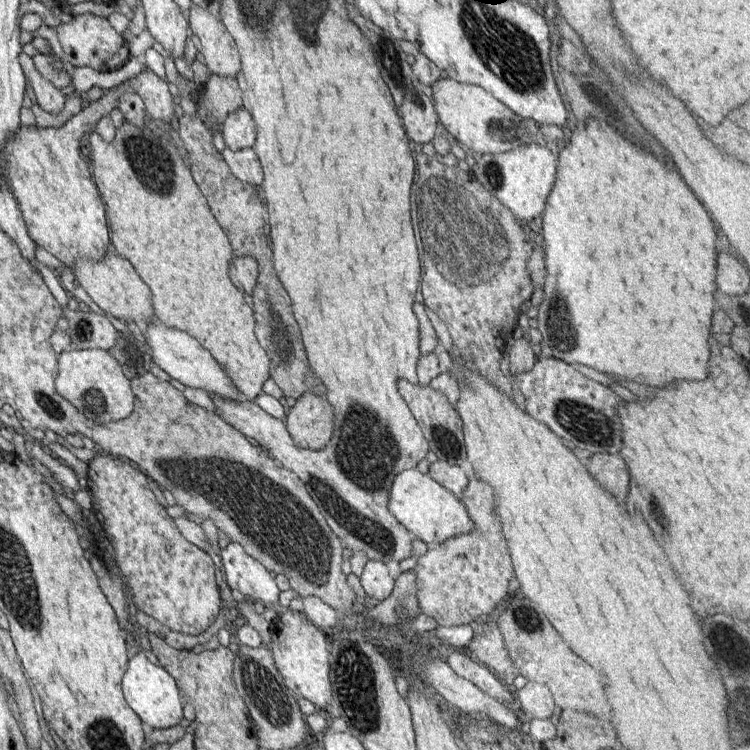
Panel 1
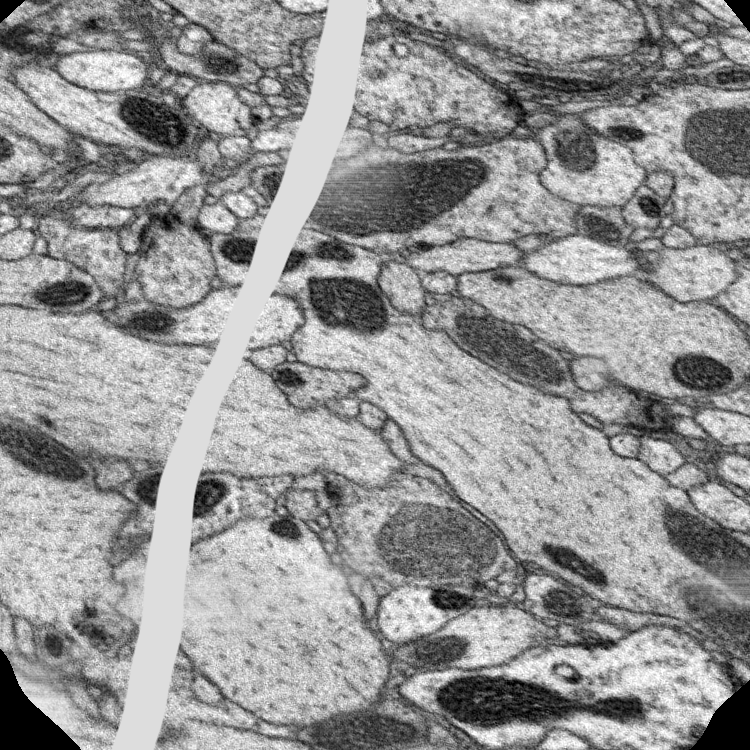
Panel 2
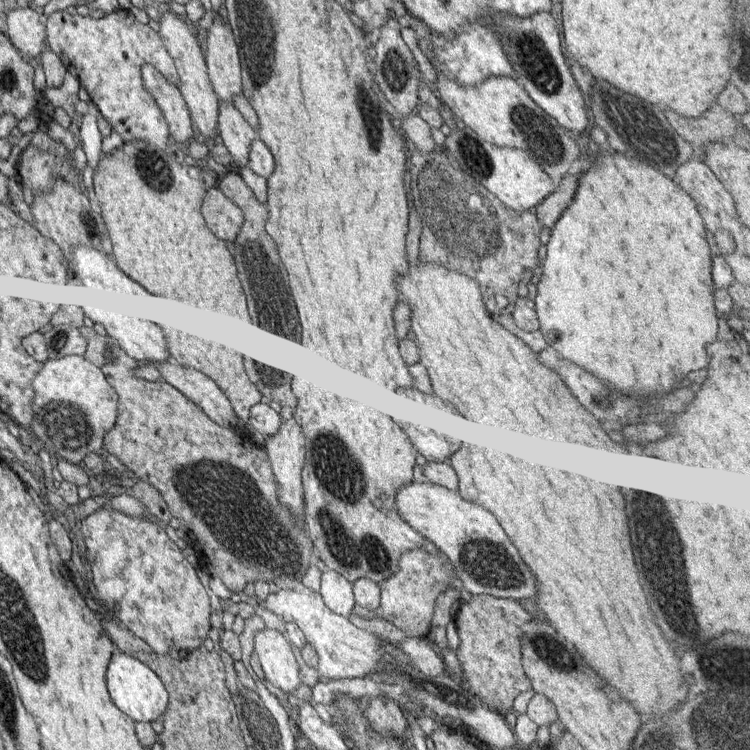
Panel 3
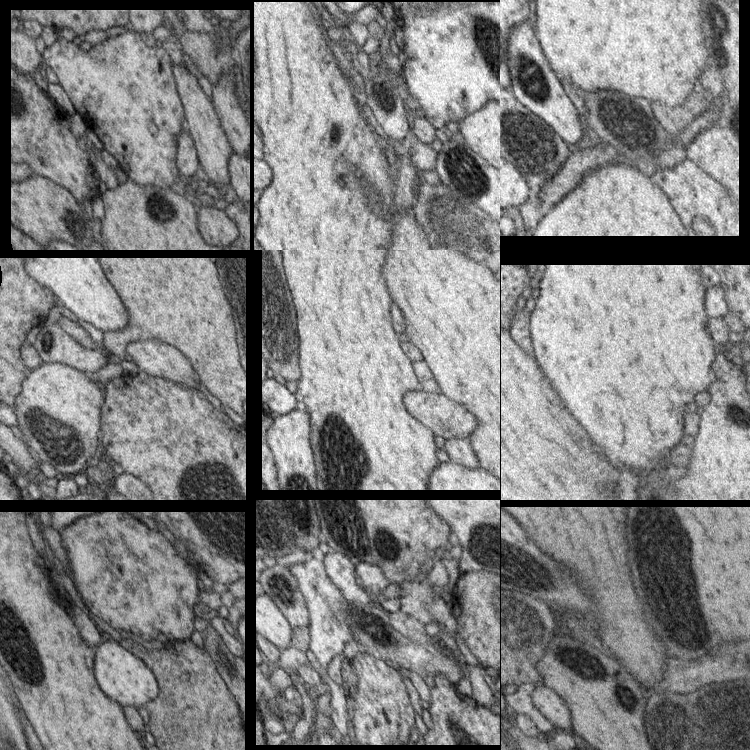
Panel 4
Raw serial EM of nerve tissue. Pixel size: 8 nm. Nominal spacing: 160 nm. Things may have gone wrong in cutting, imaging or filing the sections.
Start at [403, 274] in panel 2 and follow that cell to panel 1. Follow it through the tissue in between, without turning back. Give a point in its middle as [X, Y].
[311, 422]

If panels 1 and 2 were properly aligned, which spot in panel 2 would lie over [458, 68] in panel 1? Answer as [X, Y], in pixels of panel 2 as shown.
[533, 658]

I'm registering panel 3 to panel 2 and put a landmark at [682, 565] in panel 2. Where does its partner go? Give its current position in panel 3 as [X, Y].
[293, 26]

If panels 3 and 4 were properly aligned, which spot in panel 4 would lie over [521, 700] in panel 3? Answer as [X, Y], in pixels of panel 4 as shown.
[524, 695]

